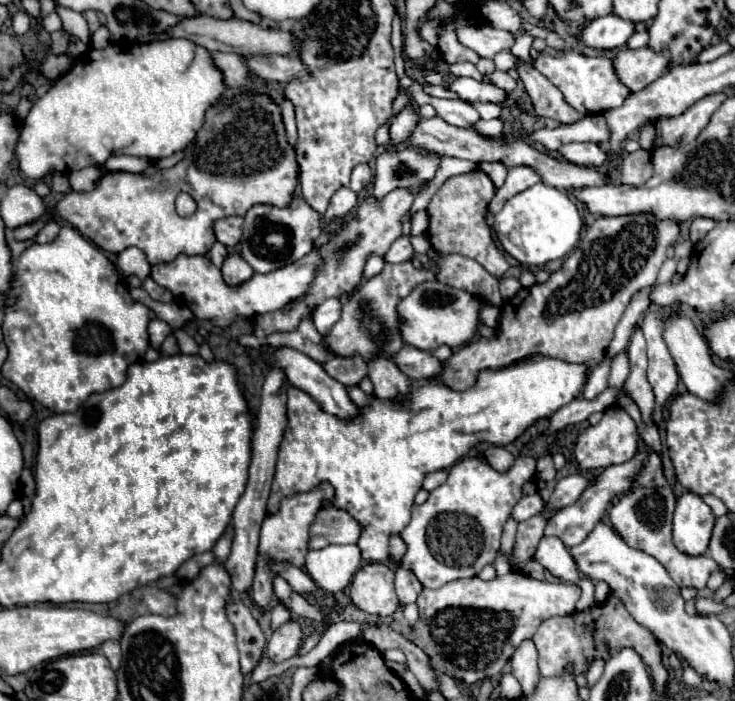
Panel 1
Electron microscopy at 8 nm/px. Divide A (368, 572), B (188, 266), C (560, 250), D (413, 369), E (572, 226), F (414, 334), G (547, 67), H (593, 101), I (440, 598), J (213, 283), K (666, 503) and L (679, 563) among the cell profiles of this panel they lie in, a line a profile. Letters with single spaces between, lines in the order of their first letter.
A
B J
C E
D
F
G H
I
K L

